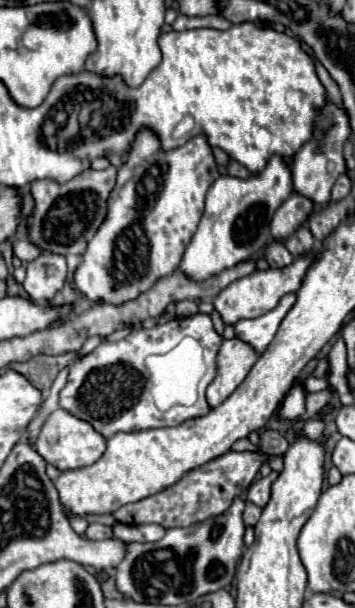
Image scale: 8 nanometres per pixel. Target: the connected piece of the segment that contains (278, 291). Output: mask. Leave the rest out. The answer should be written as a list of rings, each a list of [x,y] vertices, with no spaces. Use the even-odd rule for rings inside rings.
[[[298,257],[290,267],[284,269],[268,269],[268,271],[254,271],[252,275],[234,281],[232,285],[228,285],[220,295],[216,295],[212,299],[214,309],[218,311],[218,315],[222,317],[222,321],[226,325],[236,325],[240,319],[254,319],[260,317],[264,313],[268,313],[270,309],[274,309],[274,305],[278,305],[278,301],[286,295],[286,293],[294,293],[300,289],[302,279],[310,267],[312,259],[310,257]]]

